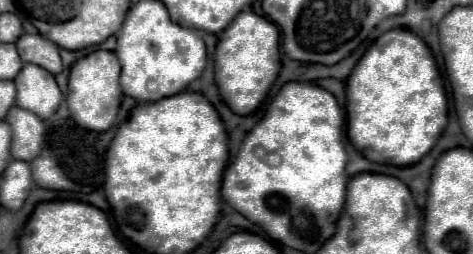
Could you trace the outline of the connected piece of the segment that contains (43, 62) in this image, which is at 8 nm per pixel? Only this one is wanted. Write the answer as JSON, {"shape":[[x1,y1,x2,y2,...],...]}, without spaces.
{"shape":[[21,35,17,51,21,55,21,59,25,63,35,63,47,71,51,71,53,75,61,73,61,57,59,57,59,47,55,47,55,43,51,43,49,39,41,37,41,35]]}

